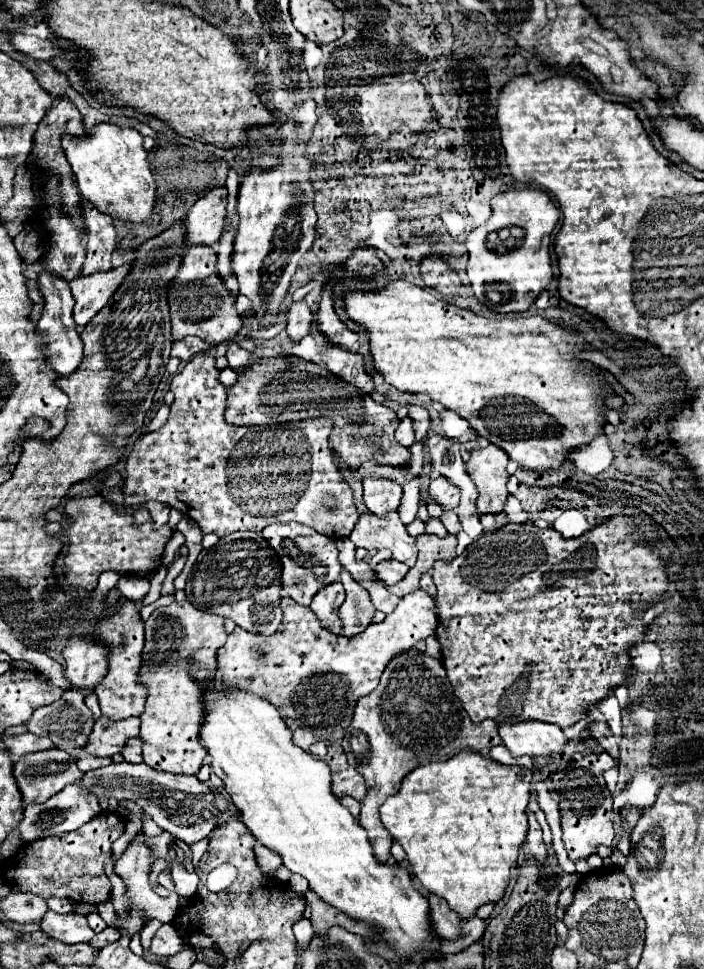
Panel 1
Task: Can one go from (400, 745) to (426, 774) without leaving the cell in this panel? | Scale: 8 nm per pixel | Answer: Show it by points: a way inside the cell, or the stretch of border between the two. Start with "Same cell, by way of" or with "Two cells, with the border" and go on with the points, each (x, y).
Two cells, with the border (381, 806), (388, 797), (395, 795), (400, 790), (401, 780), (416, 767), (431, 762), (451, 759), (465, 748), (476, 751)

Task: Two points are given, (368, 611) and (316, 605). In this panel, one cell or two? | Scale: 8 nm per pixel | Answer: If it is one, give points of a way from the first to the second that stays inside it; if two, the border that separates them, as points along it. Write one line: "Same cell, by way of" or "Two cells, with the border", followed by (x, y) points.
Two cells, with the border (338, 581), (342, 583), (345, 589), (344, 602), (340, 605), (340, 608), (337, 608), (336, 611), (337, 618), (341, 621), (341, 634)

